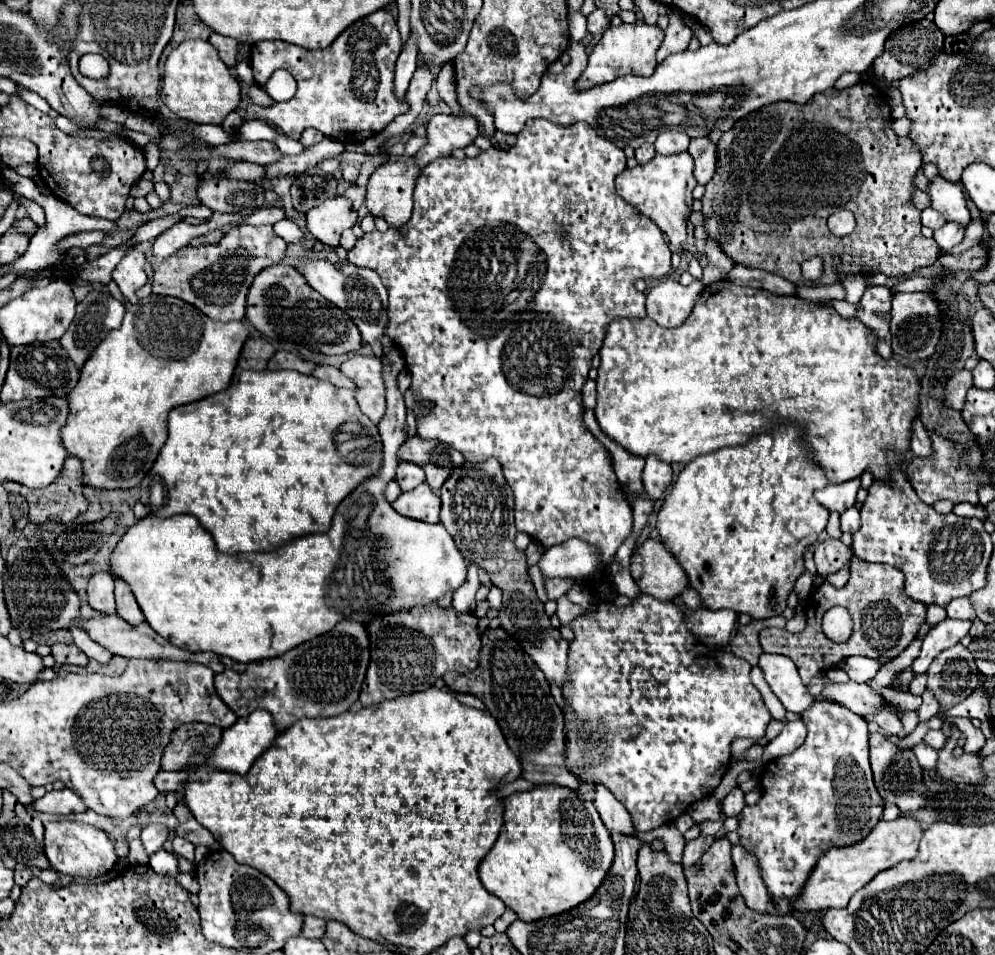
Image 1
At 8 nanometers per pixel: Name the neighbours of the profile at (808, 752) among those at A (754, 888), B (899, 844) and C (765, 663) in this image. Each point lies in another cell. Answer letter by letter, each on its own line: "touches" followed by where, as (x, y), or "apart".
A: touches (759, 873)
B: touches (823, 854)
C: touches (809, 707)

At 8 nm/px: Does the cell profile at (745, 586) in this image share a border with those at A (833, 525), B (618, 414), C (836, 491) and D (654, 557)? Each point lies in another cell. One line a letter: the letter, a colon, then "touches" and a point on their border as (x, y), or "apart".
A: touches (827, 521)
B: touches (762, 434)
C: touches (817, 500)
D: touches (675, 560)

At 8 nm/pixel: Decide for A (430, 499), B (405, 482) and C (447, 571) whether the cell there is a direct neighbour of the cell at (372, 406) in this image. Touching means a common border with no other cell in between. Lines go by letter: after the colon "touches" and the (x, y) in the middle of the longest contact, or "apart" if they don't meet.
A: apart
B: apart
C: touches (385, 392)

